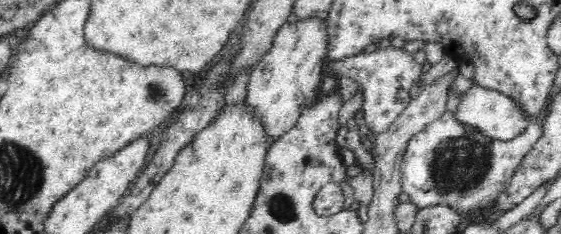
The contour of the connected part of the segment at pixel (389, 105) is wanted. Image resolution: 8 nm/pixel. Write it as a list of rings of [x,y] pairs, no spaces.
[[[390,46],[370,53],[358,53],[328,64],[328,72],[336,74],[337,78],[348,77],[358,83],[358,89],[363,94],[361,120],[375,135],[384,132],[411,100],[410,89],[422,74],[423,65],[416,62],[412,55],[413,53],[402,48]]]

